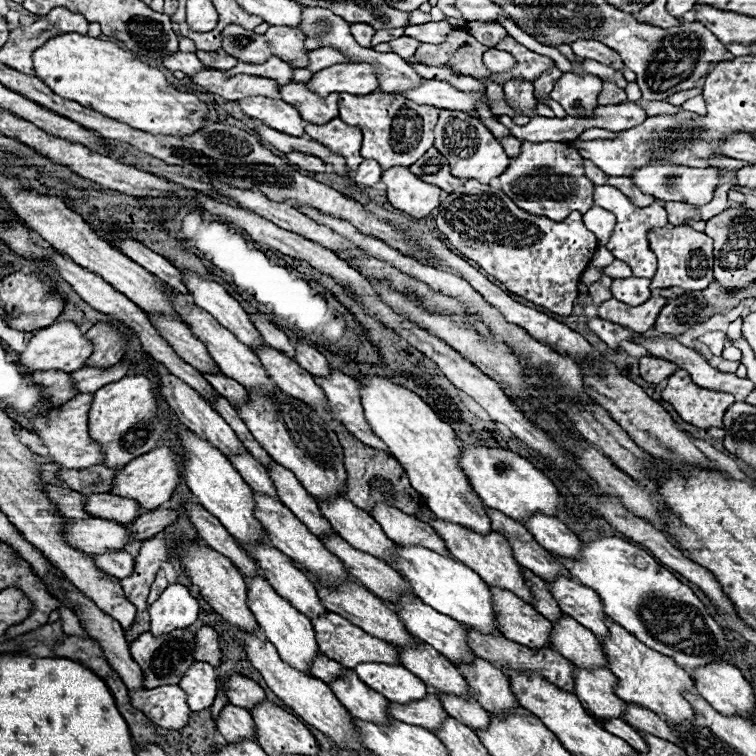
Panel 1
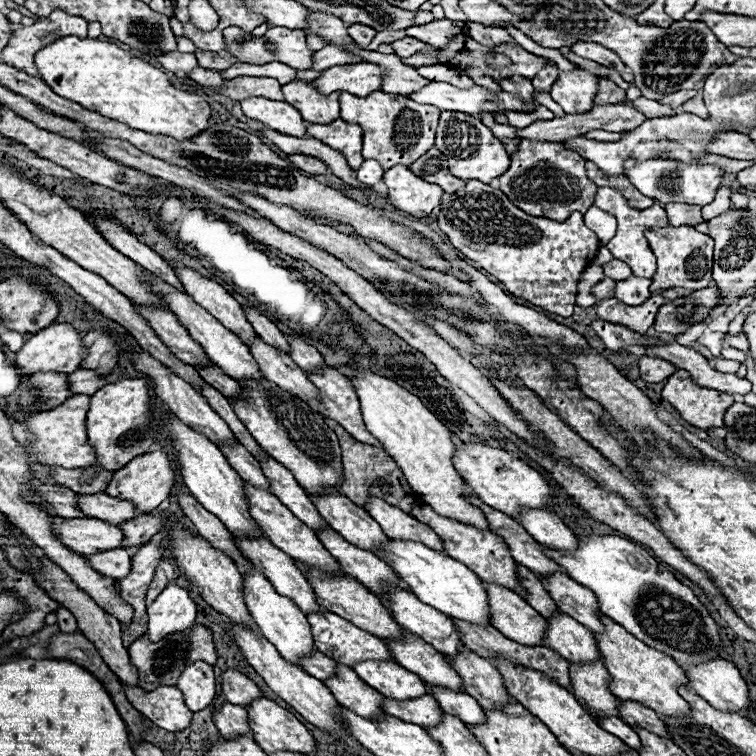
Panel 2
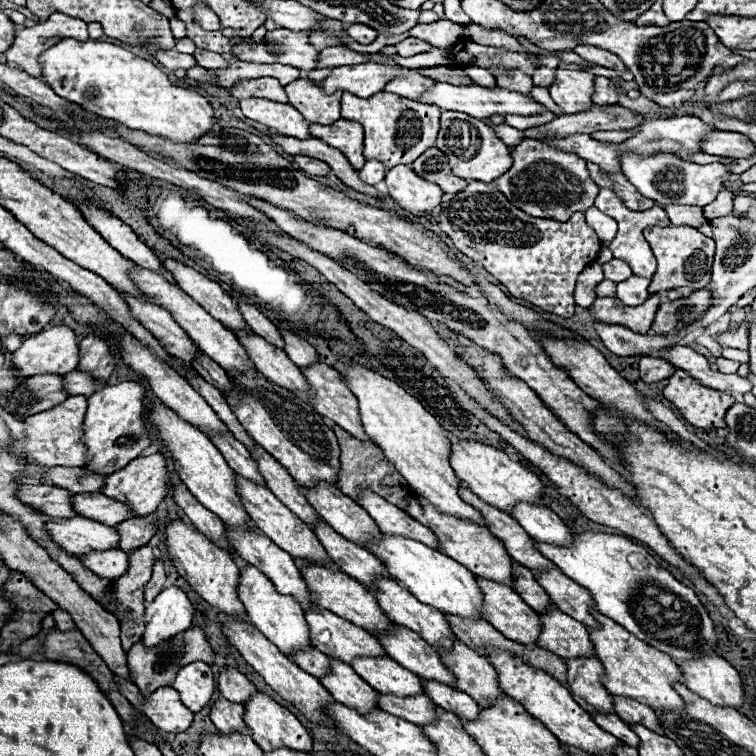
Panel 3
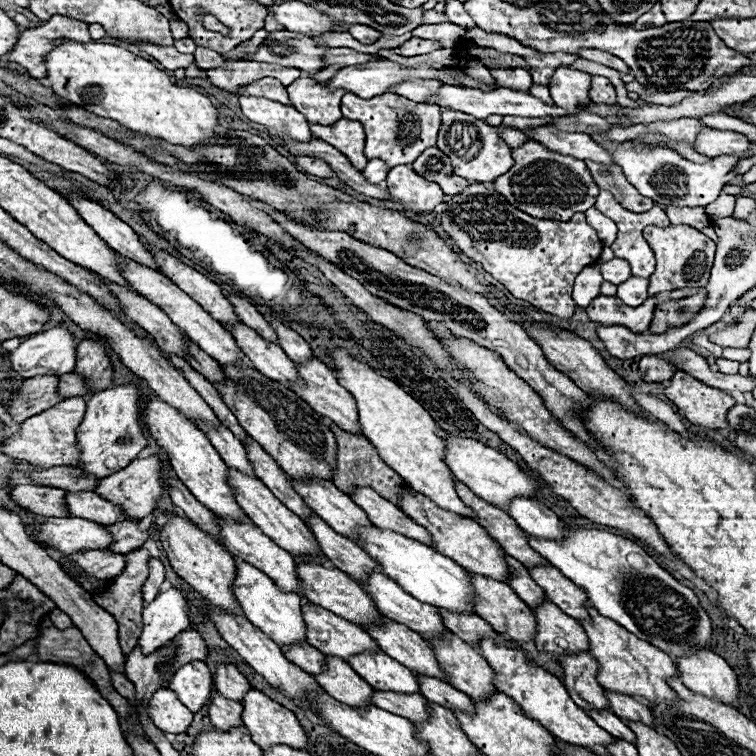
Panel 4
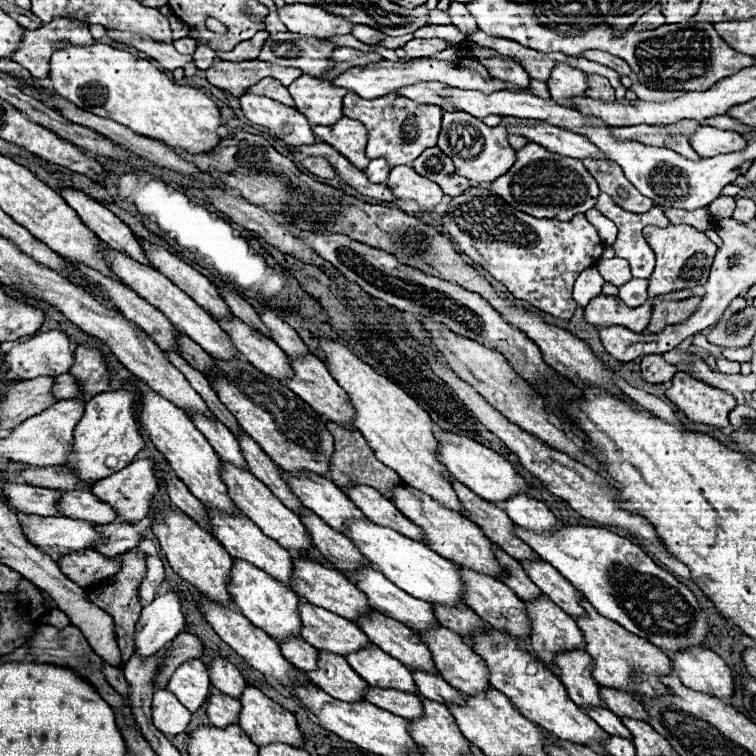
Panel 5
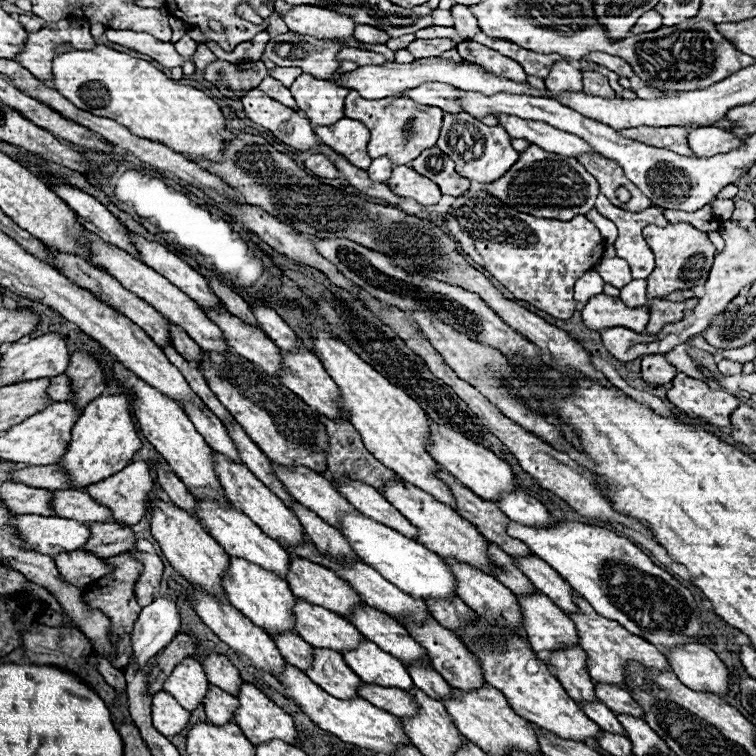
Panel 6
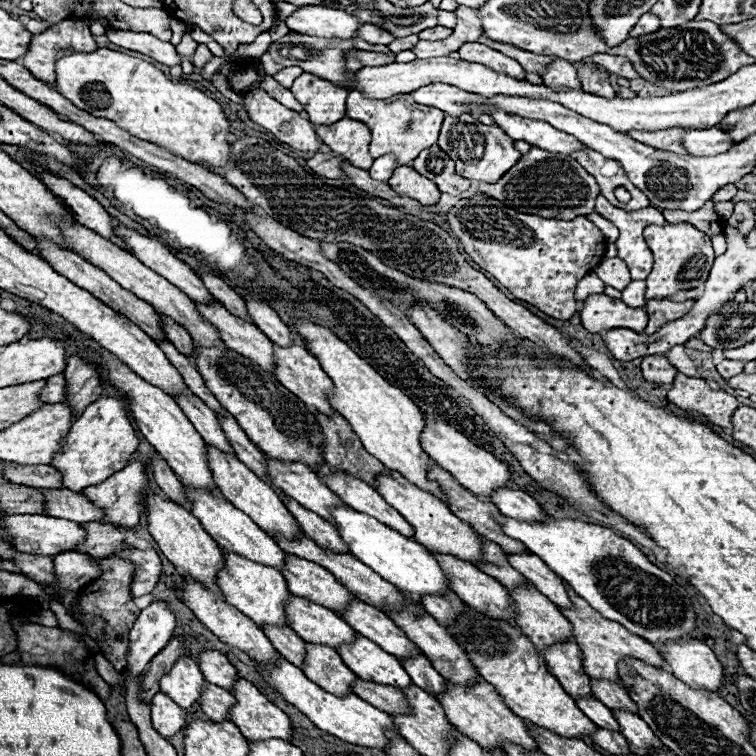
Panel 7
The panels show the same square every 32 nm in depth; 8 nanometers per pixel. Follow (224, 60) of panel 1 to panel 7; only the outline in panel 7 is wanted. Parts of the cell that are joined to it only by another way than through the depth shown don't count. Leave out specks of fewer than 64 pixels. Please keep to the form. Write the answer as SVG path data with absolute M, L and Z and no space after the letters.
M198 44L198 50L192 54L192 64L196 68L202 68L210 58L212 58L212 52L204 44Z

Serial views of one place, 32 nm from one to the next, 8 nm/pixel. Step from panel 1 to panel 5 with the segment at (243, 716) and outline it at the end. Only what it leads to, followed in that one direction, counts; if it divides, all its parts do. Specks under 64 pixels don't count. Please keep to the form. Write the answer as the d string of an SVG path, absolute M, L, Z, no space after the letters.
M210 688L210 696L206 700L208 718L216 728L226 728L230 724L238 724L238 714L242 710L240 700L224 696L220 690Z

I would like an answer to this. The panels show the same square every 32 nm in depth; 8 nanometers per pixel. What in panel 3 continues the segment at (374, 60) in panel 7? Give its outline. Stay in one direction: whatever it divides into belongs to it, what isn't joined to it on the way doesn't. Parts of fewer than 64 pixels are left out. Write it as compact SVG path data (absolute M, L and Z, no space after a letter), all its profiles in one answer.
M328 46L320 52L316 70L318 68L334 68L334 66L340 66L340 64L364 64L364 62L368 62L366 56L354 52L346 46Z

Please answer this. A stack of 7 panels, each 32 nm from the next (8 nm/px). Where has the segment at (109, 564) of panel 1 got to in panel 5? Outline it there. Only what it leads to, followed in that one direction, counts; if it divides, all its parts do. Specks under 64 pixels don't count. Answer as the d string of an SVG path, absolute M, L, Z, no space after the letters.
M80 550L72 554L64 554L60 560L60 570L72 578L76 584L86 586L88 582L104 580L106 576L114 576L120 572L120 558L104 556L94 550Z

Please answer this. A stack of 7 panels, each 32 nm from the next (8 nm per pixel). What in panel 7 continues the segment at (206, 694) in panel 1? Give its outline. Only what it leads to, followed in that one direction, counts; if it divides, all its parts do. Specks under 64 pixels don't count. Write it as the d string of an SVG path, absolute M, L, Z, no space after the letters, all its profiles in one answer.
M188 656L180 658L170 670L170 674L166 674L160 680L160 690L168 694L172 700L176 700L176 704L180 704L186 710L198 704L202 696L200 692L204 690L204 674L200 666L196 664L196 660Z

